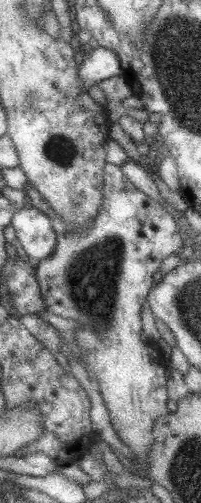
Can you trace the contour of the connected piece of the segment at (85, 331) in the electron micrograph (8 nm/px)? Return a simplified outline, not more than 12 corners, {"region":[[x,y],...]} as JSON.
{"region":[[106,162],[104,201],[35,278],[78,322],[78,356],[147,470],[169,361],[141,327],[163,260],[169,207]]}

